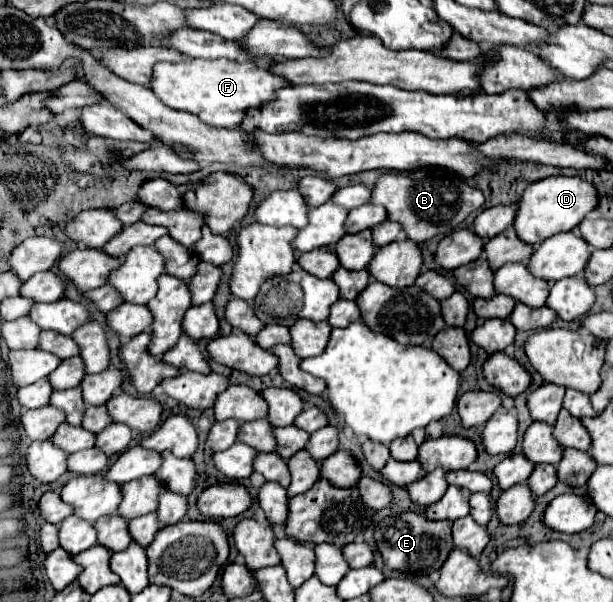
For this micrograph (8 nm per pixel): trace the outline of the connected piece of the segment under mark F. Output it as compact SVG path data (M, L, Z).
M186 59L180 63L158 63L154 67L152 91L156 97L172 109L188 111L200 117L202 123L212 127L238 127L248 109L258 109L266 101L274 101L274 93L286 87L288 81L280 75L260 69L252 61L230 61L230 59Z

